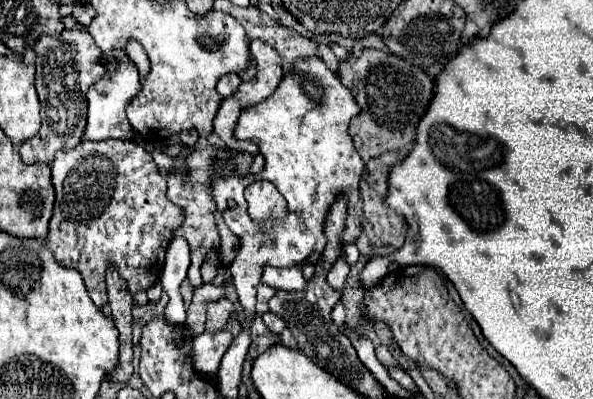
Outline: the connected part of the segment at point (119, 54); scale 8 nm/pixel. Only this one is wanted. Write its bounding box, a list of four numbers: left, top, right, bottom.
[83,51,139,141]

